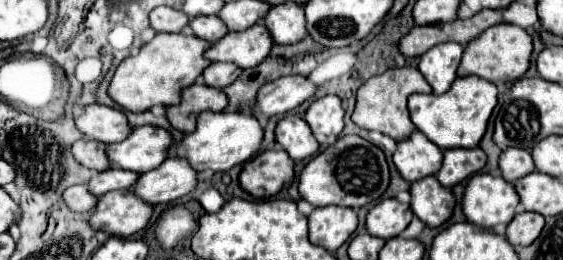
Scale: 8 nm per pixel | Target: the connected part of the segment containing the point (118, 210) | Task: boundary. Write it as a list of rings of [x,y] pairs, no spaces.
[[[131,190],[107,192],[99,198],[95,212],[91,214],[91,228],[103,230],[111,236],[133,236],[143,230],[153,214],[153,206],[135,196]]]

